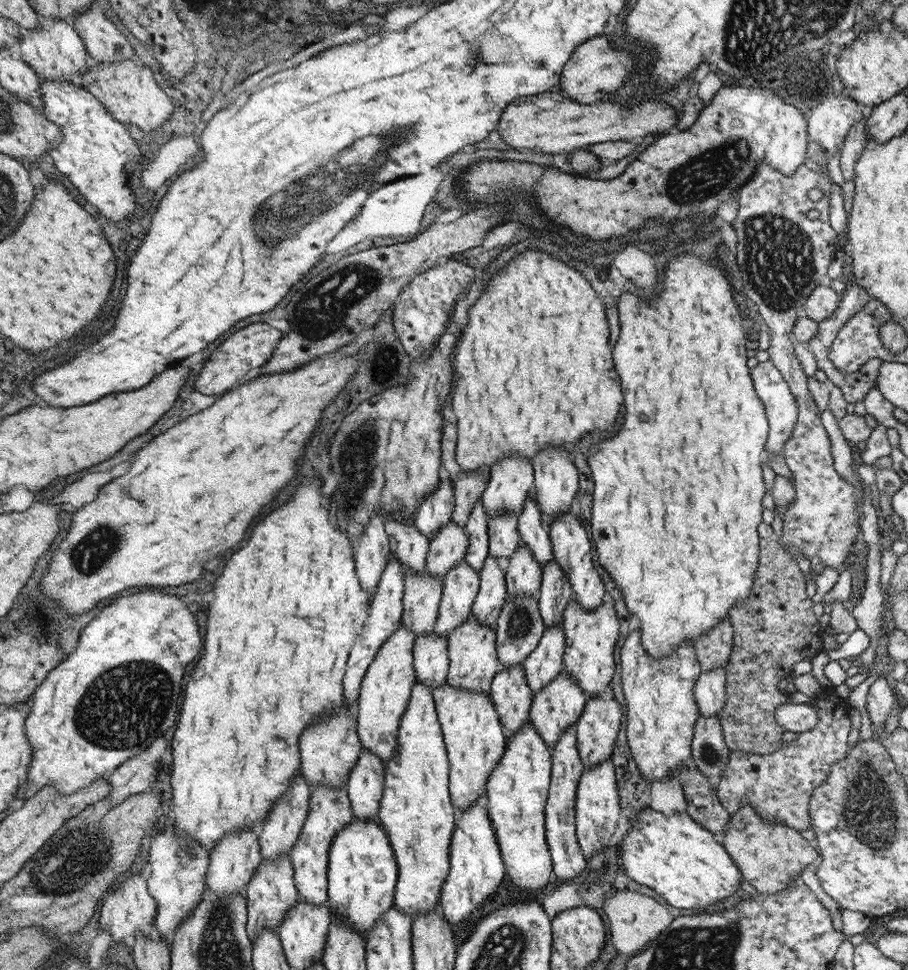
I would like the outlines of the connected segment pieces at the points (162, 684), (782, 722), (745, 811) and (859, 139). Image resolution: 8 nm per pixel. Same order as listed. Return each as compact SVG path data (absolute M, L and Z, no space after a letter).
M139 590L129 596L115 598L109 606L81 630L77 648L47 674L45 682L31 696L31 710L25 720L25 734L33 746L33 764L29 784L37 788L55 788L61 796L69 796L89 786L109 770L143 750L173 726L181 682L187 664L199 654L201 638L191 610L175 596L161 590Z
M783 704L775 710L777 714L777 724L785 730L785 732L793 732L793 734L803 734L809 730L817 728L817 714L813 710L813 706L807 704Z
M751 804L739 808L737 814L731 814L729 826L723 832L723 848L729 852L729 858L741 874L745 874L745 882L749 882L759 894L777 894L783 892L801 870L817 858L817 852L801 838L801 834L781 822L771 824L771 820L761 818Z
M861 106L861 120L855 122L855 126L849 130L843 146L841 146L841 156L839 156L839 172L843 176L845 182L853 182L853 168L855 162L859 160L859 154L863 154L863 146L867 144L867 136L865 136L865 120L869 118L869 114L873 112L873 108Z

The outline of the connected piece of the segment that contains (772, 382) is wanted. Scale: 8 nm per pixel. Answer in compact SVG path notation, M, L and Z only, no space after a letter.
M759 362L753 368L753 386L769 416L769 444L765 452L783 456L785 444L795 426L795 418L799 418L795 396L773 362Z

